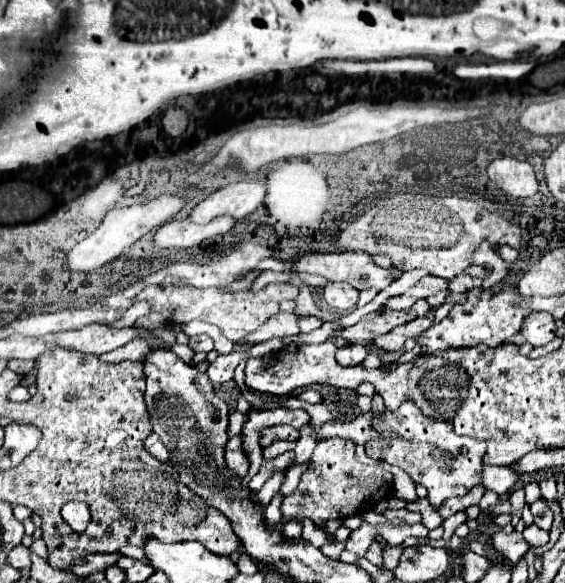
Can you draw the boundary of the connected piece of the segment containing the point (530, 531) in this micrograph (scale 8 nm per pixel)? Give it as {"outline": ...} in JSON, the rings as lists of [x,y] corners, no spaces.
{"outline":[[[537,525],[525,527],[523,535],[525,535],[525,541],[527,541],[529,545],[533,545],[533,547],[541,547],[541,545],[545,545],[545,543],[549,541],[549,531],[539,529]]]}

